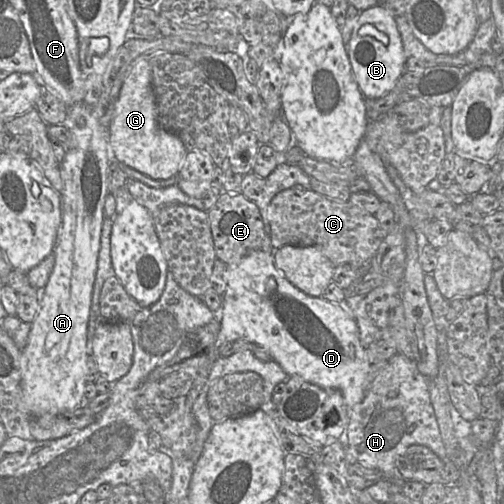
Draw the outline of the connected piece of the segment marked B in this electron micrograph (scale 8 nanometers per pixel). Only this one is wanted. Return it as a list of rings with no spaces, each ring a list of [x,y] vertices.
[[[381,4],[359,14],[347,44],[347,53],[353,76],[365,99],[378,99],[392,91],[405,72],[407,57],[395,17]]]

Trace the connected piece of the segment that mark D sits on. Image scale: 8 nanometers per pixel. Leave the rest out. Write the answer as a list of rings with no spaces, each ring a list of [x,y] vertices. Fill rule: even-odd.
[[[265,251],[251,252],[238,263],[228,265],[225,282],[222,306],[214,312],[220,322],[218,356],[221,344],[246,339],[265,348],[288,376],[299,376],[321,388],[337,390],[349,409],[364,399],[368,390],[367,355],[360,343],[356,320],[345,307],[345,302],[333,303],[322,296],[313,297],[300,290],[277,268],[273,254]]]

